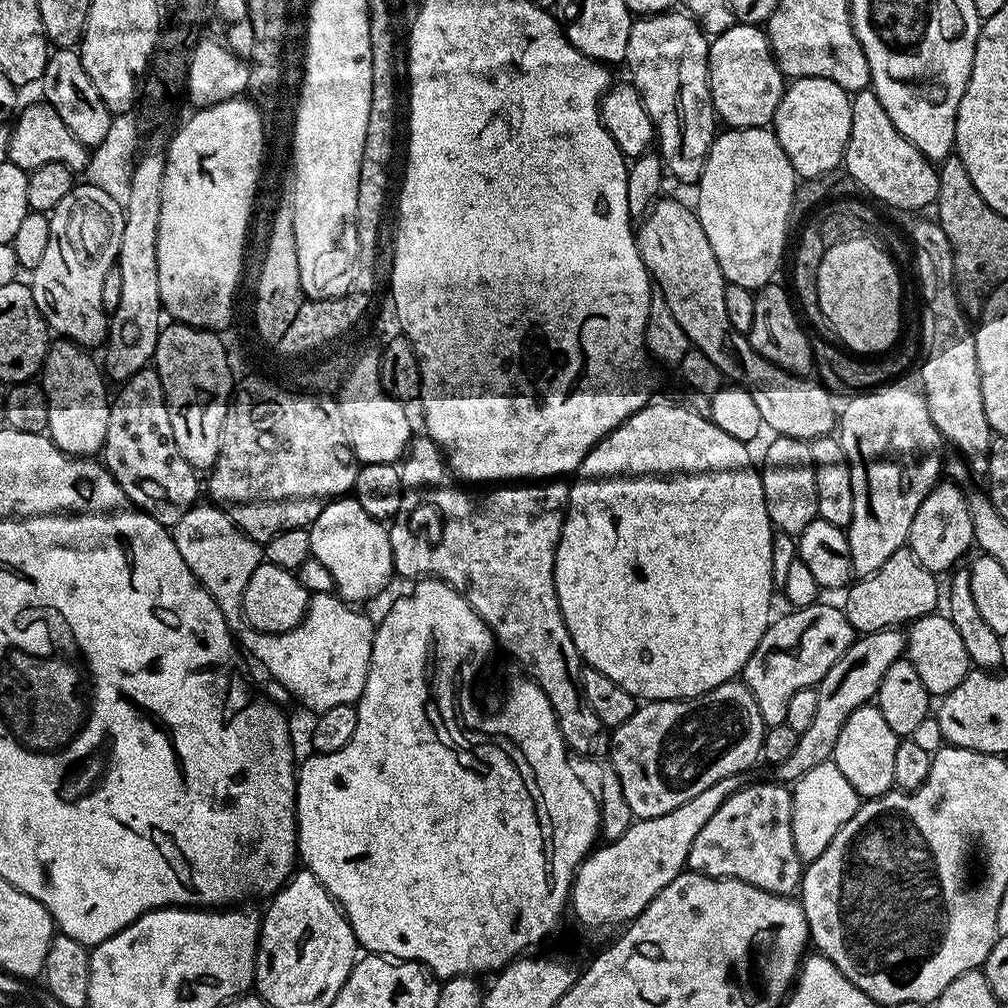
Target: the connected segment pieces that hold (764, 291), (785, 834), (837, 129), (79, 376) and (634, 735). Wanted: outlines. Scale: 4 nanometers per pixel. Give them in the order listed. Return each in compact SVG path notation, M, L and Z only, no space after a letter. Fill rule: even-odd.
M773 282L765 284L755 293L754 322L746 335L750 346L754 346L754 350L762 354L762 358L766 358L771 364L777 364L779 368L792 372L795 376L808 376L811 373L812 364L814 365L812 340L804 333L805 325L794 307L794 300L789 289L785 285L784 288L779 282Z
M745 783L714 810L690 846L687 867L691 871L734 878L779 896L792 896L799 889L802 861L794 850L792 794L783 783L771 783Z
M797 76L785 87L770 128L779 136L782 150L786 150L786 158L790 158L797 177L809 180L835 172L843 165L851 113L852 96L838 82Z
M56 338L49 343L44 359L42 383L50 410L46 436L67 456L95 457L106 442L110 391L97 357L95 360L92 355L89 349L75 344L73 340Z
M739 679L727 680L722 686L690 700L641 703L629 720L610 732L610 763L624 787L624 797L628 799L633 817L636 820L658 818L690 802L695 795L702 794L702 790L707 790L712 782L722 782L724 775L747 773L747 768L761 759L765 727L758 702L754 702L754 694L750 694Z

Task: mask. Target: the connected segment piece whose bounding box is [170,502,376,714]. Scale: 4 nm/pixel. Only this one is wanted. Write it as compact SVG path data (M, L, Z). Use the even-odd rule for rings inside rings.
M212 502L207 503L193 504L190 510L186 510L186 514L182 514L182 518L178 518L176 524L171 525L172 541L174 546L178 546L178 554L182 554L182 562L186 562L194 578L198 578L198 582L208 591L210 598L214 598L218 610L222 610L237 645L247 655L249 652L302 707L309 708L312 714L319 714L343 704L355 705L366 686L366 674L370 670L370 650L376 633L374 620L366 613L360 612L364 610L340 599L335 591L331 591L314 597L314 610L309 611L303 622L291 632L273 634L251 628L244 616L242 598L250 574L254 574L254 570L262 562L261 545L245 534L223 508Z

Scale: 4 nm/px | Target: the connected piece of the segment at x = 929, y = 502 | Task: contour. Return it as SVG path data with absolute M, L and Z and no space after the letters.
M941 482L932 488L922 506L918 506L918 514L914 514L914 522L910 526L907 547L911 548L920 565L933 574L955 569L963 561L960 559L964 551L974 544L968 497L955 487L959 488L955 483Z

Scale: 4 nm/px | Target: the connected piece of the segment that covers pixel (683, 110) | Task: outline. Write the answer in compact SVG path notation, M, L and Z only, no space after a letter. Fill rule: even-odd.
M669 10L656 15L641 15L633 19L626 67L632 71L630 83L636 88L655 128L655 139L660 140L658 155L664 161L669 177L684 184L695 185L706 166L712 141L718 135L718 117L712 108L712 95L708 85L709 37L687 11Z

